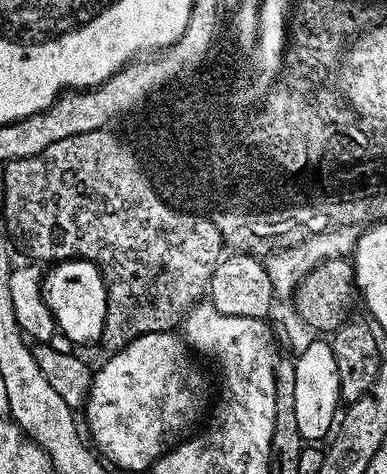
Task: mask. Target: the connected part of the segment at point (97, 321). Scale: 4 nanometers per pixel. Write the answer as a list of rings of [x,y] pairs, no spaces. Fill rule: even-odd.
[[[84,259],[55,264],[43,280],[43,292],[59,334],[64,334],[72,343],[95,344],[99,340],[108,312],[108,291],[96,264]]]

